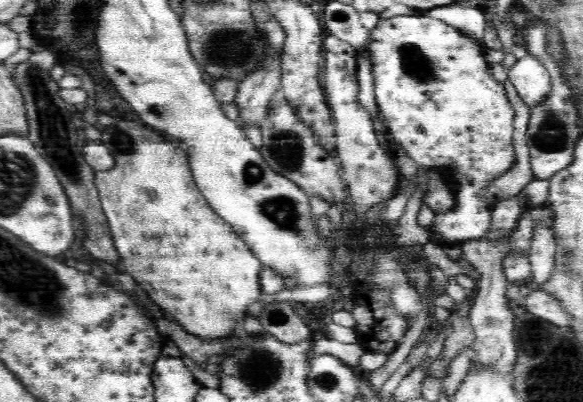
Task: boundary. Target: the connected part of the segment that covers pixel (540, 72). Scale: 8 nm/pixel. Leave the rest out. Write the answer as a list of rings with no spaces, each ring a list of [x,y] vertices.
[[[529,53],[516,59],[508,71],[508,81],[530,109],[541,105],[553,93],[550,73],[541,60]]]

